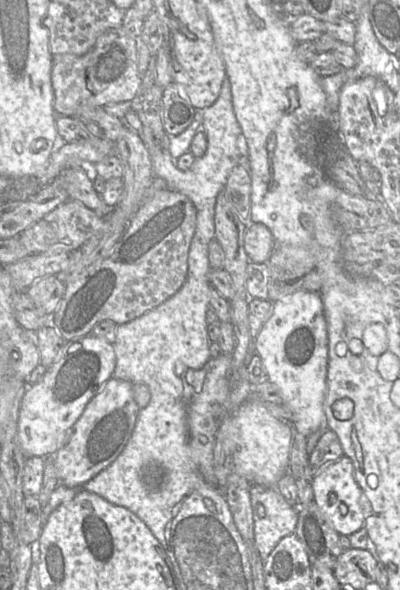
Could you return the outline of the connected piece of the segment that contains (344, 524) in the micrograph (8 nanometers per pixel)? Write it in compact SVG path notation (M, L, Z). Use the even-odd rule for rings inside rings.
M343 455L318 471L312 487L315 503L340 535L349 536L364 527L365 516L360 504L362 490L355 480L353 463L349 457Z

